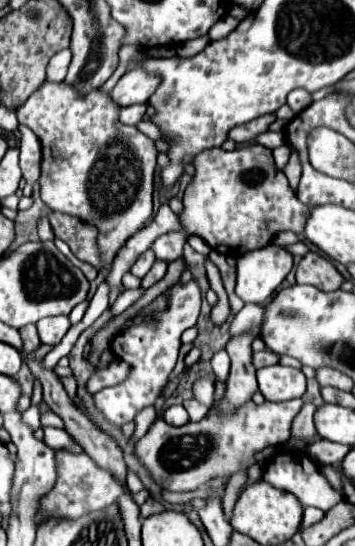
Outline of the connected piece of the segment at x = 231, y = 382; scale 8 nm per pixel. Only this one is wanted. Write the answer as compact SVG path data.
M246 332L246 334L232 336L226 344L226 352L232 360L232 368L228 376L228 390L226 390L226 398L214 404L216 408L224 412L236 410L242 402L248 402L252 394L258 390L256 368L252 366L252 346L250 346L254 338L256 336L252 332Z

